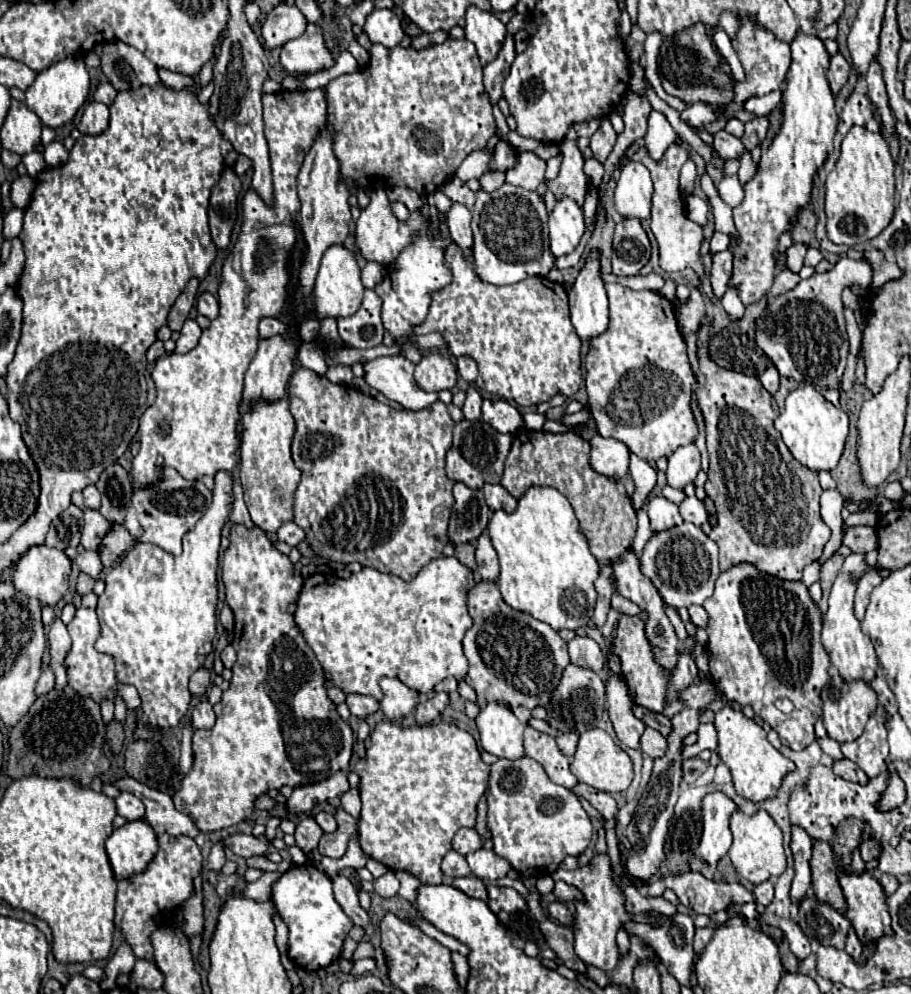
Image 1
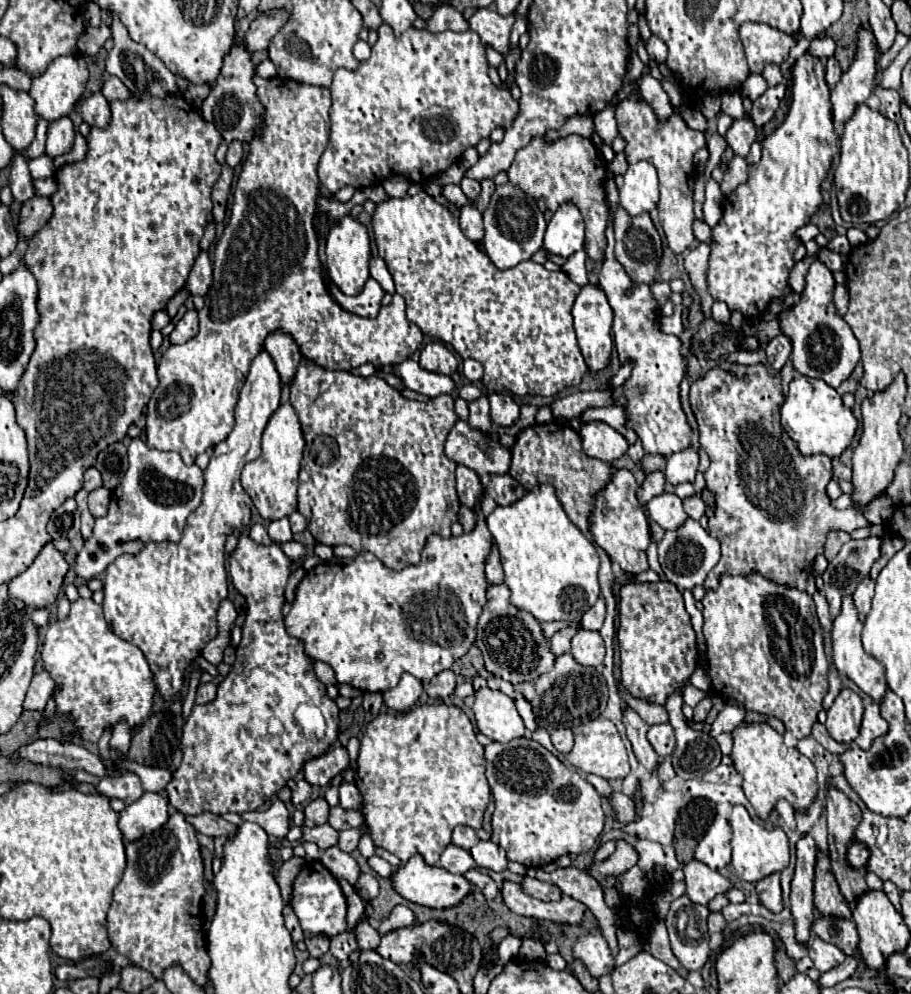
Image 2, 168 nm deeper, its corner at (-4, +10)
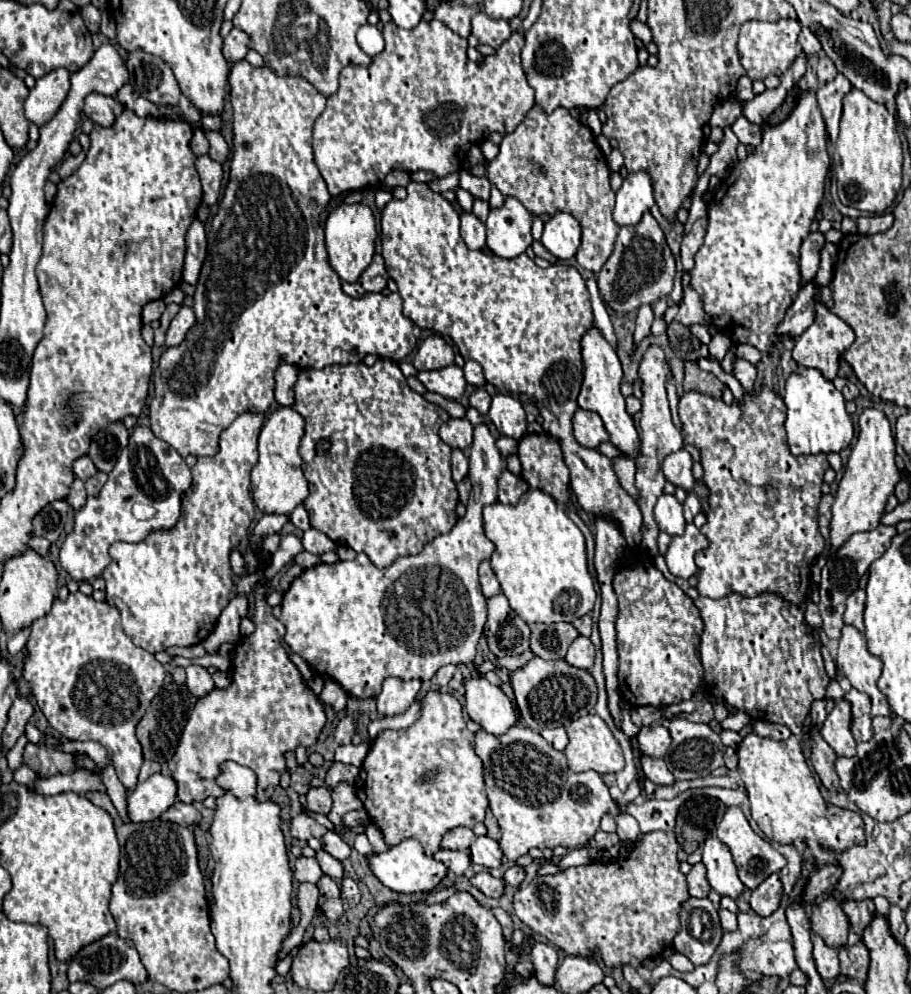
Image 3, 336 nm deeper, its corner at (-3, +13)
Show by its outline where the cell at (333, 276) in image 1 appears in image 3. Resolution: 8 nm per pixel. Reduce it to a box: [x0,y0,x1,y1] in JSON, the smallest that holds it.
[325,203,377,283]

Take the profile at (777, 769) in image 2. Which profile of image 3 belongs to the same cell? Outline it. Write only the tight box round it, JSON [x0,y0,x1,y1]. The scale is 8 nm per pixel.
[737,733,865,853]

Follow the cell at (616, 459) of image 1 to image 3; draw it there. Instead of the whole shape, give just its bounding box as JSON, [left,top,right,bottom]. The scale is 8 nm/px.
[573,409,609,447]

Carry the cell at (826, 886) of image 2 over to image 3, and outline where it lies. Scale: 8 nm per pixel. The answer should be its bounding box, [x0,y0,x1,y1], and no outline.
[811,897,849,949]

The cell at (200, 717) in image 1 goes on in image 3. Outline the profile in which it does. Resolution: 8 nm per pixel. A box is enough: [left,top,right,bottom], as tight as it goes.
[187,665,215,697]

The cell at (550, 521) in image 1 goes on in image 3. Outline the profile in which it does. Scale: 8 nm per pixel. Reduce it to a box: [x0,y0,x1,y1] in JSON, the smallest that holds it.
[483,489,595,623]

